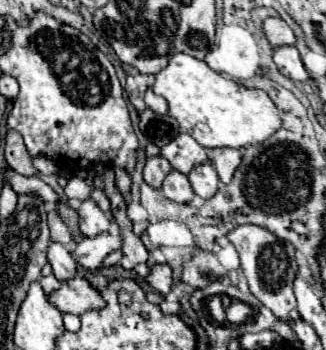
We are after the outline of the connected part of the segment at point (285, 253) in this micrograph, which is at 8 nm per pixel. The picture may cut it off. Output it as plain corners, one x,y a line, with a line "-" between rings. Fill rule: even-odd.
238,225
228,233
228,239
236,247
242,263
242,271
248,279
252,295
272,309
274,315
288,321
290,311
296,307
296,297
292,291
292,281
298,271
298,263
294,259
294,247
290,243
278,241
276,235
258,227
258,225

